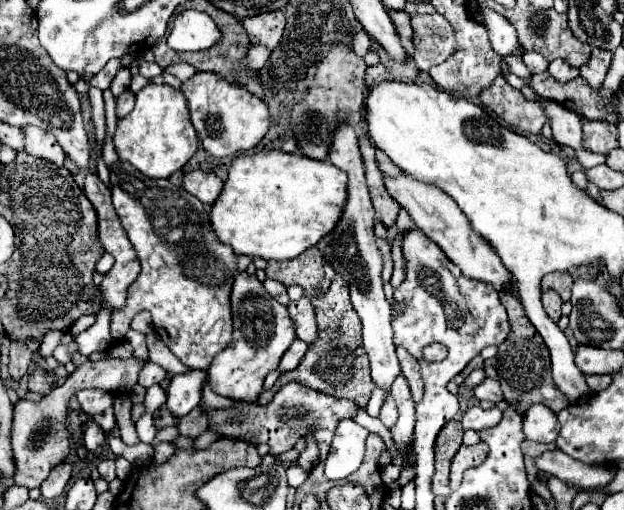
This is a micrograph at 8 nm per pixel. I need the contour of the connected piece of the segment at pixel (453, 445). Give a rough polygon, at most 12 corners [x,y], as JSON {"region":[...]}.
{"region":[[459,421],[435,441],[433,493],[449,493],[449,465],[463,441]]}

